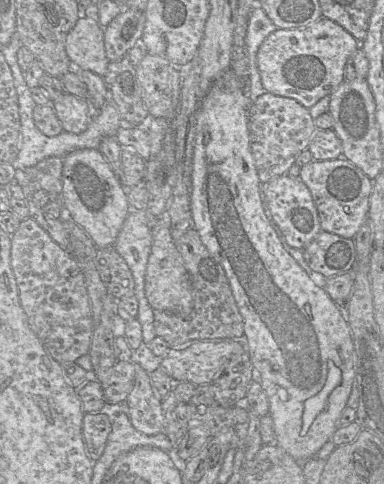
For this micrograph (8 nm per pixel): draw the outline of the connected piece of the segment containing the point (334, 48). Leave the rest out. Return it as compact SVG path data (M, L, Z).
M325 17L305 27L278 28L266 37L257 53L262 86L268 93L294 99L310 109L344 81L346 62L359 47L360 43L348 31Z

